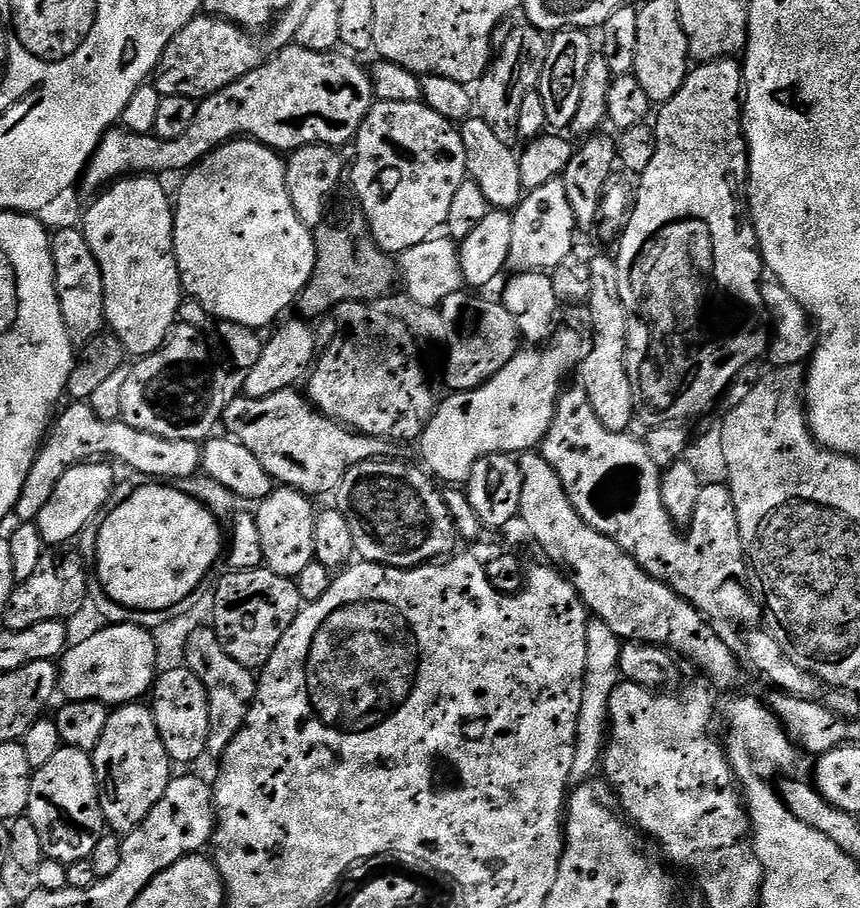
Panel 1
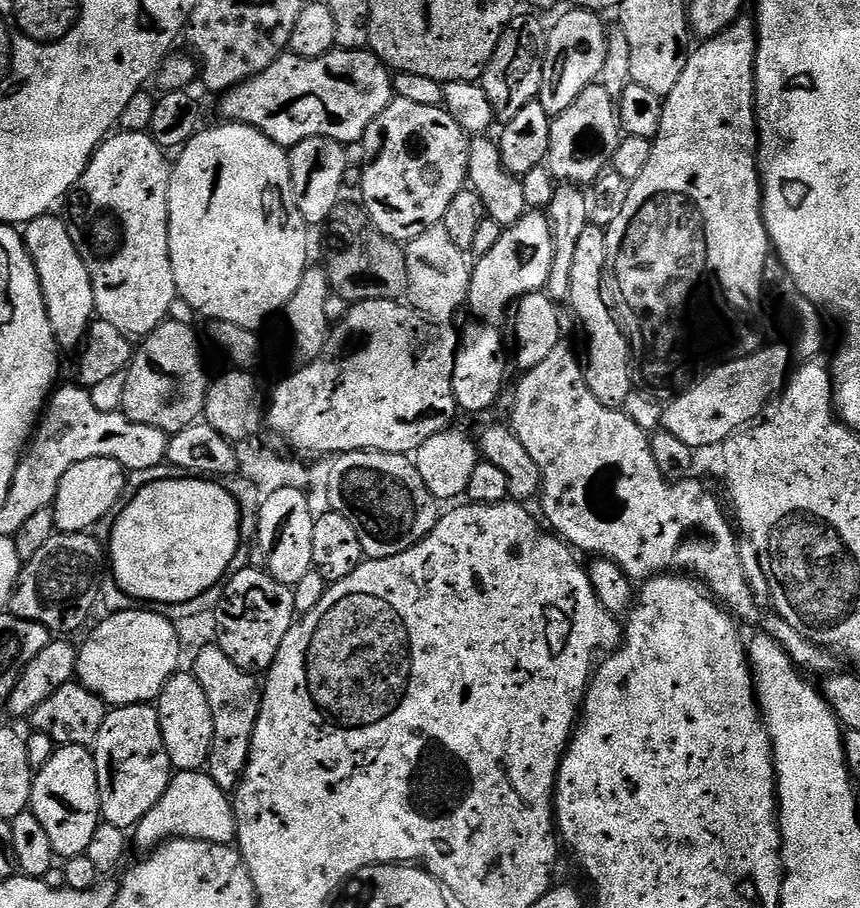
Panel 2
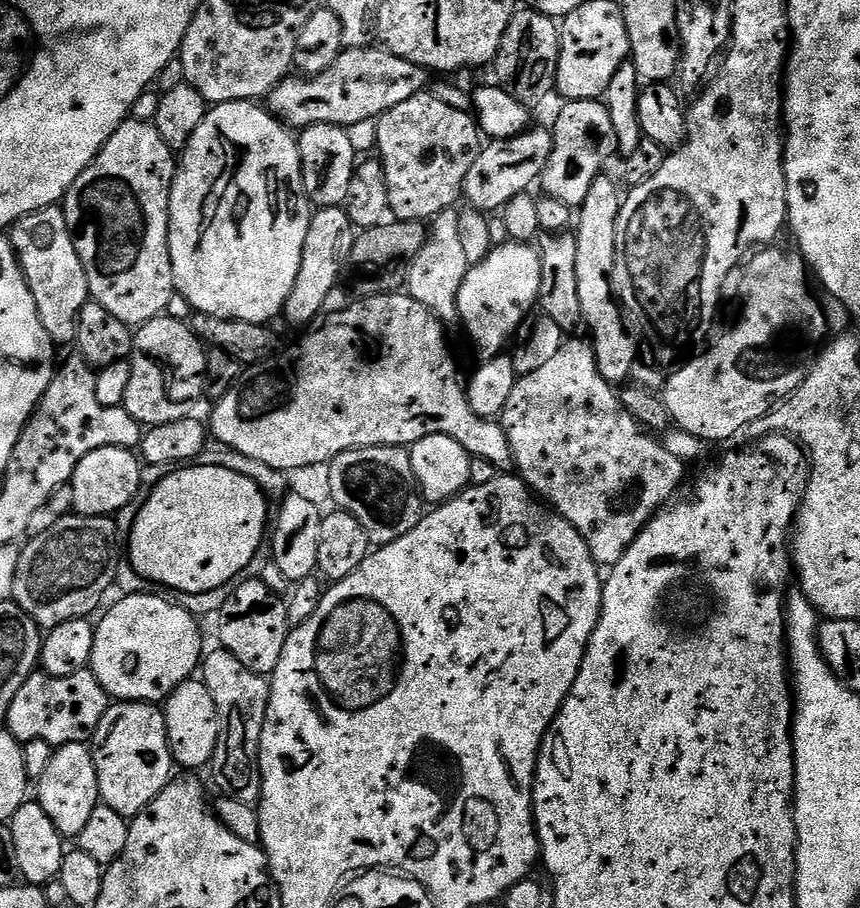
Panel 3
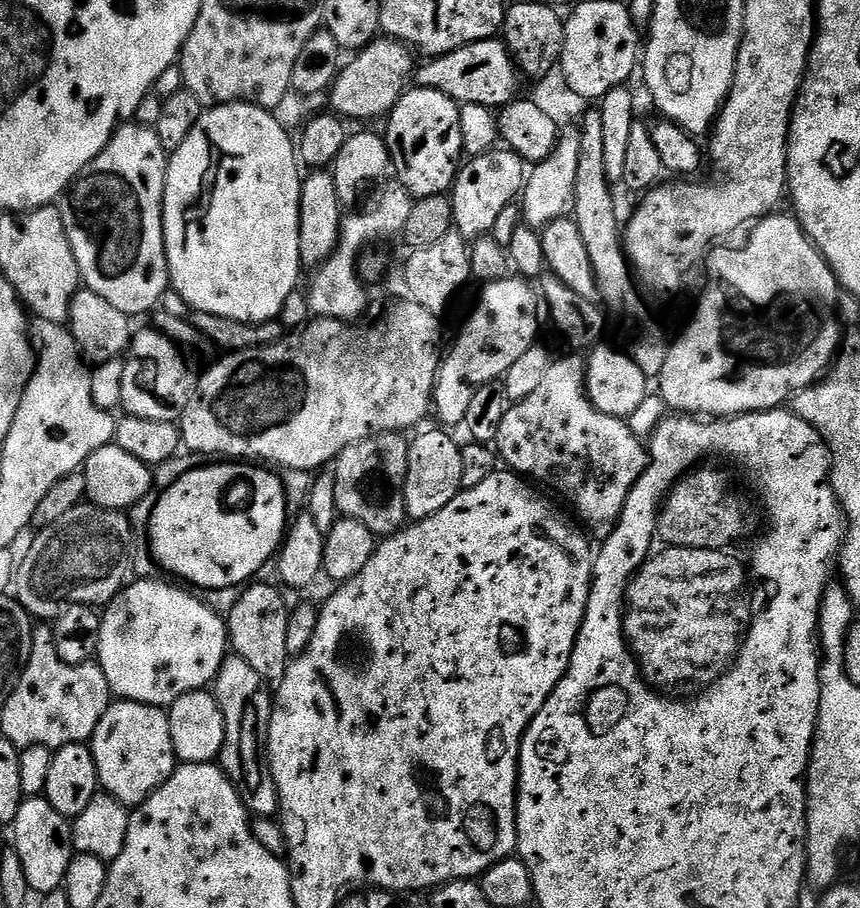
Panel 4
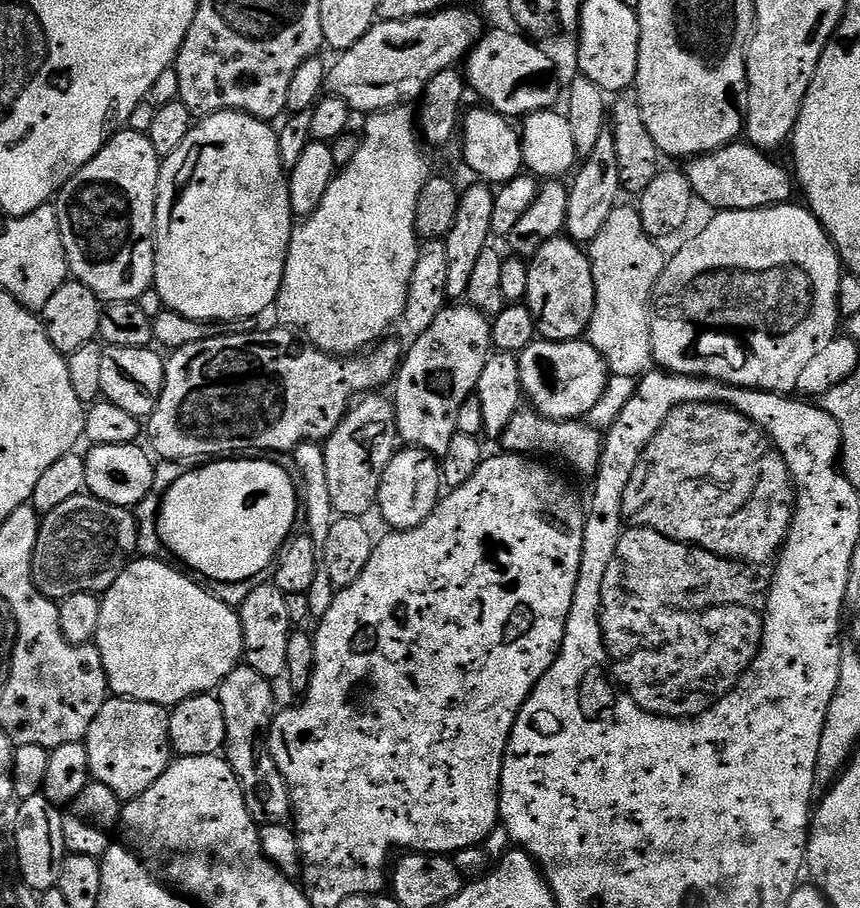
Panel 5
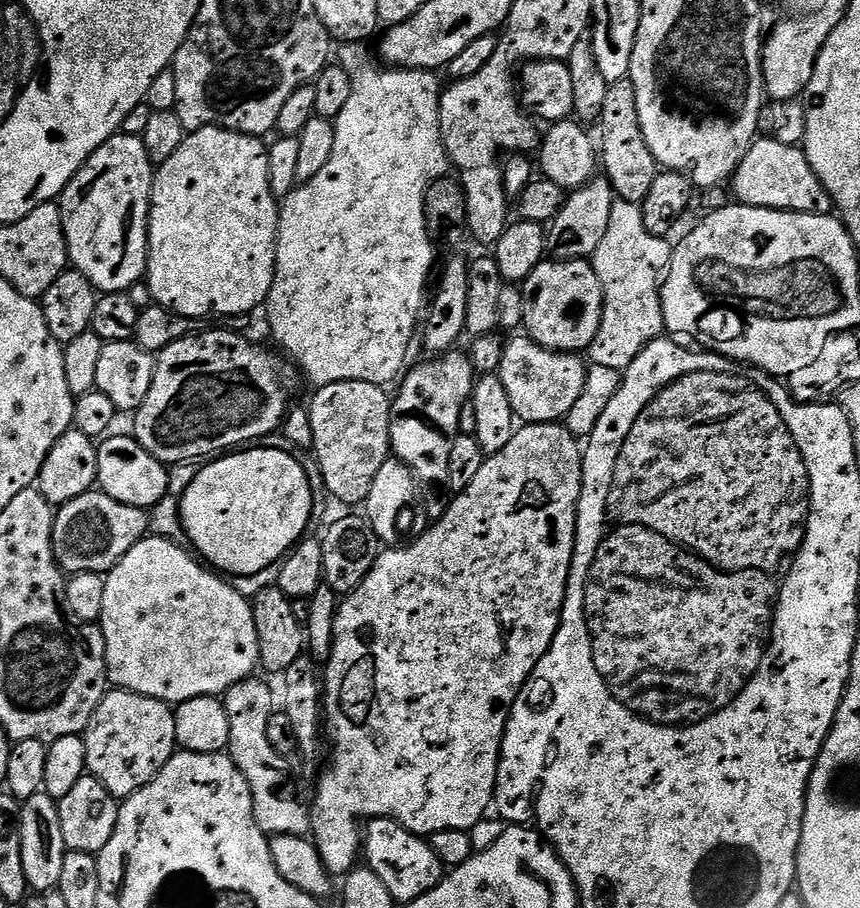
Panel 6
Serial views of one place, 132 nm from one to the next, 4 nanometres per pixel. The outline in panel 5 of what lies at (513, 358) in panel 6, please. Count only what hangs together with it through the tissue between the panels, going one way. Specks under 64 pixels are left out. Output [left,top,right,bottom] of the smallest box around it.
[517,338,610,420]

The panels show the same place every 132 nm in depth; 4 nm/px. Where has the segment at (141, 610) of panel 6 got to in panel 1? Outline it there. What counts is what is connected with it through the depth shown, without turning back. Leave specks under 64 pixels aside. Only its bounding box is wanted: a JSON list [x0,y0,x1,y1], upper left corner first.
[58,624,158,706]

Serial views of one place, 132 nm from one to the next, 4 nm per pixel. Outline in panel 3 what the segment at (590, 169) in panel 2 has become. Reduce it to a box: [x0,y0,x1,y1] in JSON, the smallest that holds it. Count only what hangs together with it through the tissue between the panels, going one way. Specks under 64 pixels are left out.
[538,100,617,209]

